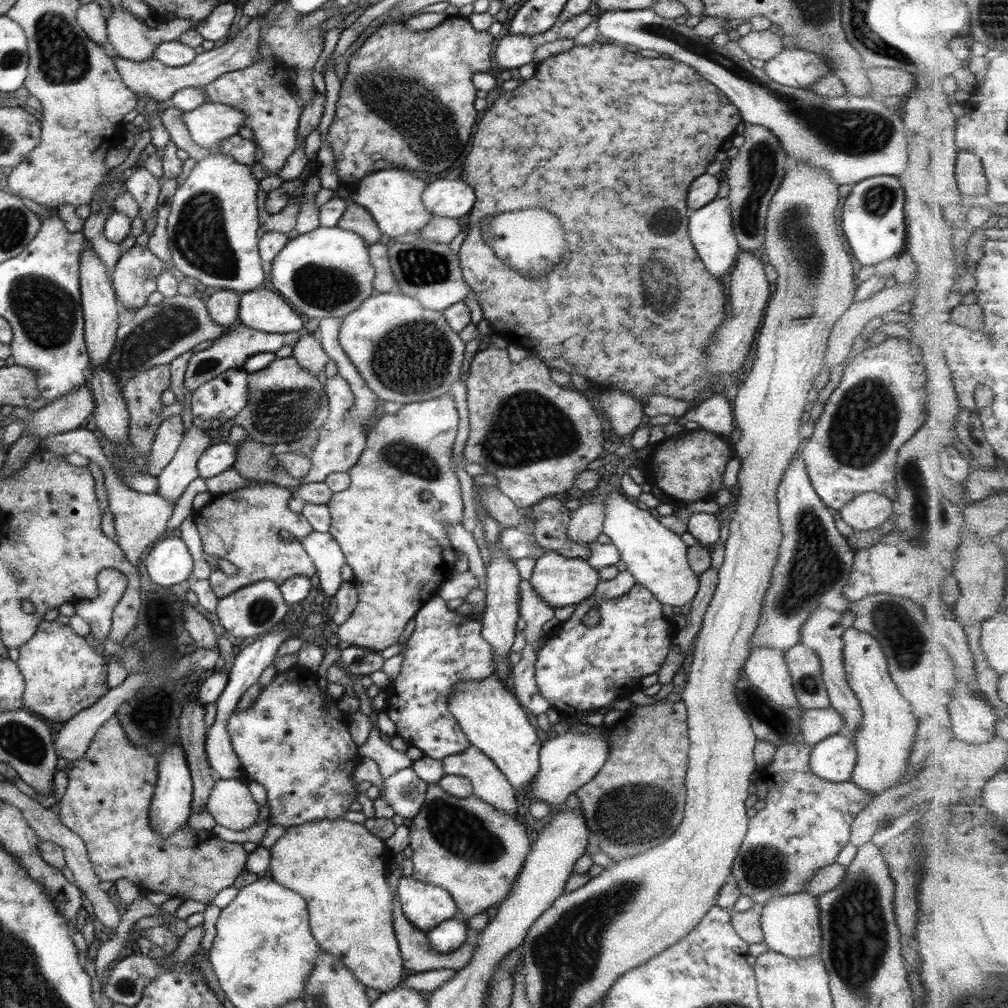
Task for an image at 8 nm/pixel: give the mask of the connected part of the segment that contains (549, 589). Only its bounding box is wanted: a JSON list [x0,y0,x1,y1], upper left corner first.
[528,550,601,609]

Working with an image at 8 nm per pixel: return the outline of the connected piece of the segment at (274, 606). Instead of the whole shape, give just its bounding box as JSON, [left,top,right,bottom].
[215,580,289,639]

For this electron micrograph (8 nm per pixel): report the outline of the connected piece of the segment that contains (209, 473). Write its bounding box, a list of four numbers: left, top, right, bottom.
[198,442,235,480]

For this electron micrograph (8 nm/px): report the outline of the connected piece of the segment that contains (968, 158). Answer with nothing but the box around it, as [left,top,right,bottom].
[957,151,991,197]

